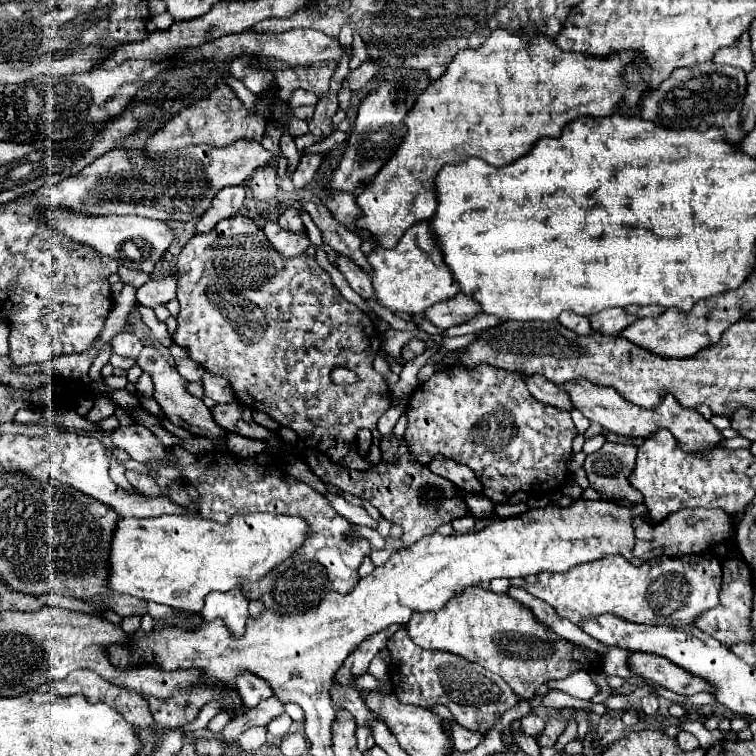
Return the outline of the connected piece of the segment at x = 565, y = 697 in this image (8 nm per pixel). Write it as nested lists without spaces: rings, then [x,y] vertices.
[[[551,690],[542,700],[542,704],[547,708],[562,709],[562,708],[588,708],[599,715],[603,715],[608,711],[603,703],[593,703],[578,699],[559,690]]]

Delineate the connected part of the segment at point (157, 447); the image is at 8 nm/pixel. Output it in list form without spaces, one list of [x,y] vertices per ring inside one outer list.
[[[132,423],[126,427],[120,425],[116,427],[116,433],[112,433],[112,437],[114,437],[114,447],[128,451],[128,455],[136,461],[146,463],[150,459],[164,457],[164,445],[144,425],[138,425],[138,423]]]

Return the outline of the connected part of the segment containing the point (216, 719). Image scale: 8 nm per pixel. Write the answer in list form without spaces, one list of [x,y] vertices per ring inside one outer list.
[[[226,711],[219,713],[210,720],[207,728],[214,733],[219,733],[230,719],[232,719],[230,713],[226,713]]]

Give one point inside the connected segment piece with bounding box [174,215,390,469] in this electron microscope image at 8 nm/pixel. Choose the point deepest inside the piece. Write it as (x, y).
(274, 328)

